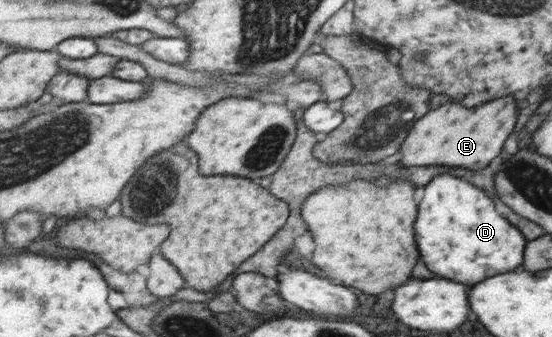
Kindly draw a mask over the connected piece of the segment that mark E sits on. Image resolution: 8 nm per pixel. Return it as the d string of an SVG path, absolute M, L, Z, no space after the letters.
M512 95L494 99L480 106L469 108L463 103L449 101L439 108L429 111L419 121L411 127L405 137L400 152L403 153L399 164L402 167L413 167L414 165L447 165L449 167L464 167L465 169L483 169L495 159L513 131L513 125L517 123L517 107L515 107L515 98Z

